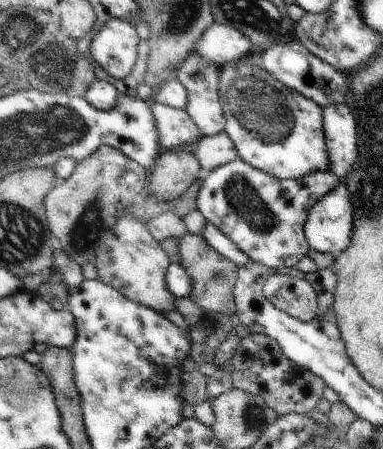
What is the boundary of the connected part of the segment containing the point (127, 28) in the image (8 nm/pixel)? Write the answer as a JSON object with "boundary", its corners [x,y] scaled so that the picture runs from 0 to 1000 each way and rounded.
{"boundary":[[[298,40],[253,73],[235,114],[285,169],[319,176],[347,165],[363,91],[342,45]]]}

